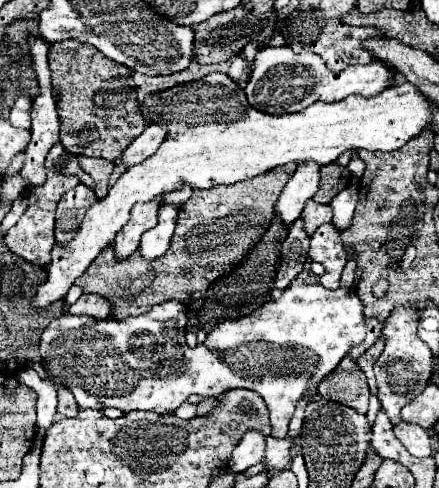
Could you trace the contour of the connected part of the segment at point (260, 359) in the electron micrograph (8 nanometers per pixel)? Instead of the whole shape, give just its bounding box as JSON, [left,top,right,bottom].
[18,279,368,440]

